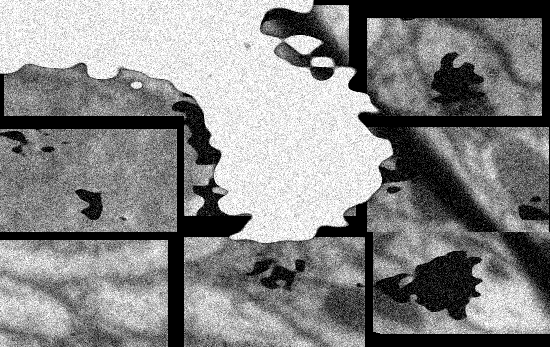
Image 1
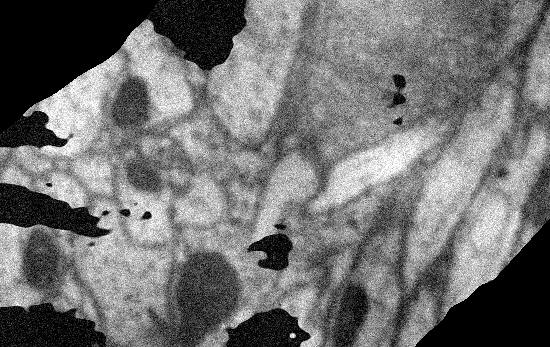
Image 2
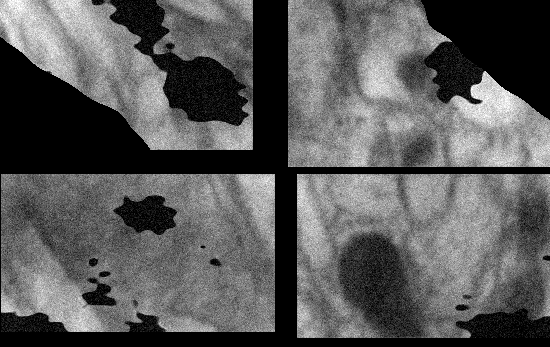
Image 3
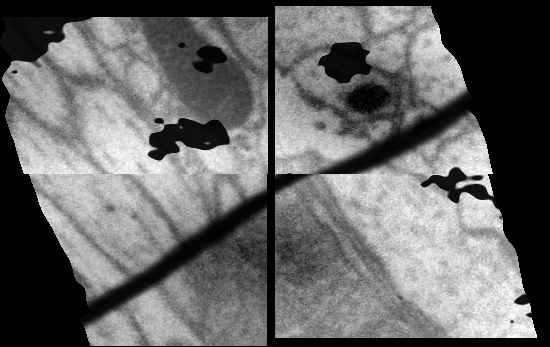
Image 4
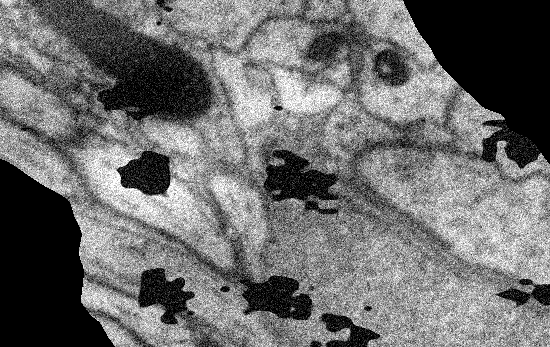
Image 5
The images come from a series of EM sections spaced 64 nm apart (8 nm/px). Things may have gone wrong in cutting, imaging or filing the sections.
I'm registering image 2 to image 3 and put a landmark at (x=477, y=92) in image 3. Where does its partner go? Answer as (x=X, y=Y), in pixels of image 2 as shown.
(x=79, y=113)

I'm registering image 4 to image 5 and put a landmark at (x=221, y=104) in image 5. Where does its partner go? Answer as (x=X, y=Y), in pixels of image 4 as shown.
(x=252, y=125)

